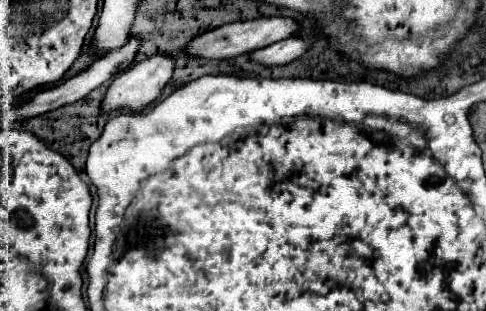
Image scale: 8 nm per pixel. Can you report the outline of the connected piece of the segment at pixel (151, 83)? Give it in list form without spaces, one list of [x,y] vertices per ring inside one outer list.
[[[154,55],[146,61],[142,61],[140,65],[134,65],[132,69],[124,71],[122,75],[118,75],[112,81],[112,85],[108,87],[108,91],[100,103],[100,111],[102,113],[110,113],[116,109],[128,109],[132,113],[144,111],[152,101],[156,101],[162,95],[162,89],[170,81],[172,71],[174,71],[174,59],[166,57],[166,55]]]

